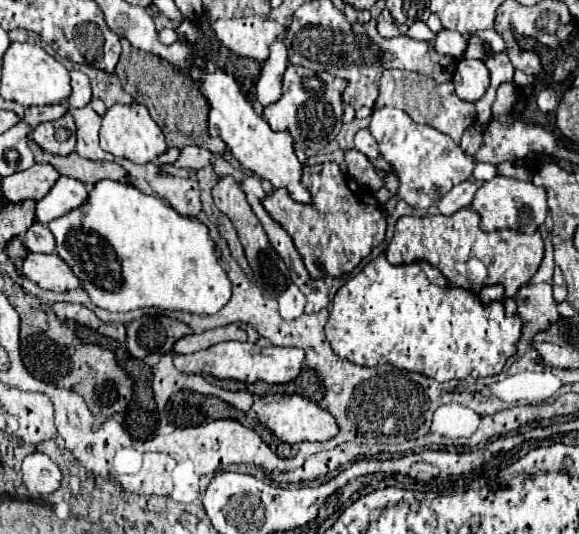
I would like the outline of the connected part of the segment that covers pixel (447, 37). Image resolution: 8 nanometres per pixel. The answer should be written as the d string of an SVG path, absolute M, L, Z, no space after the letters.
M441 30L431 44L439 54L449 56L453 60L461 60L467 48L467 38L455 30Z

